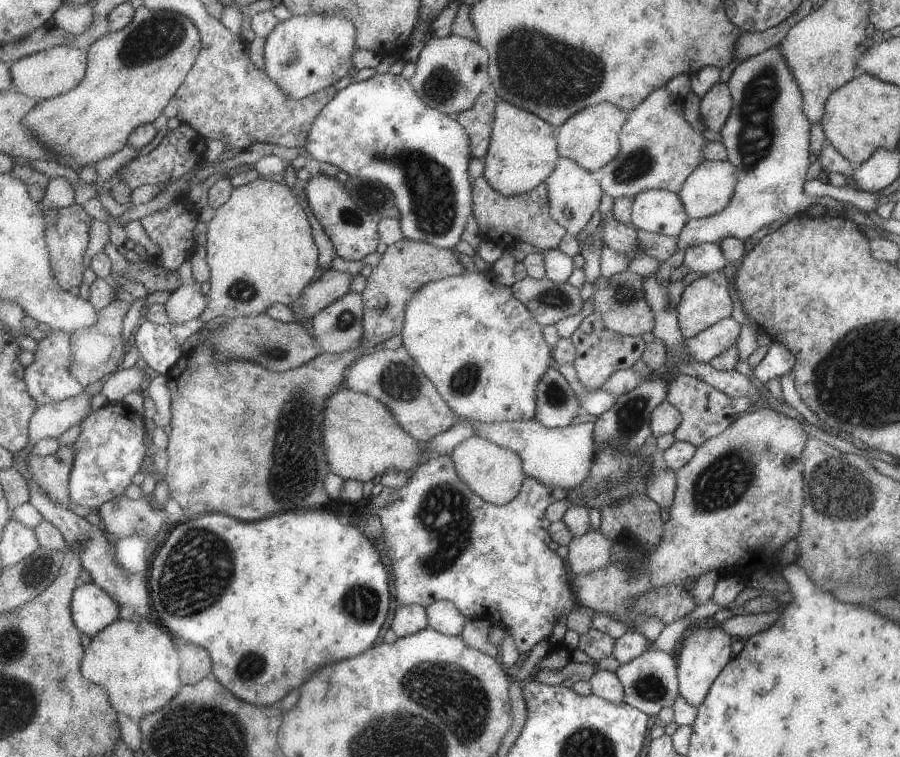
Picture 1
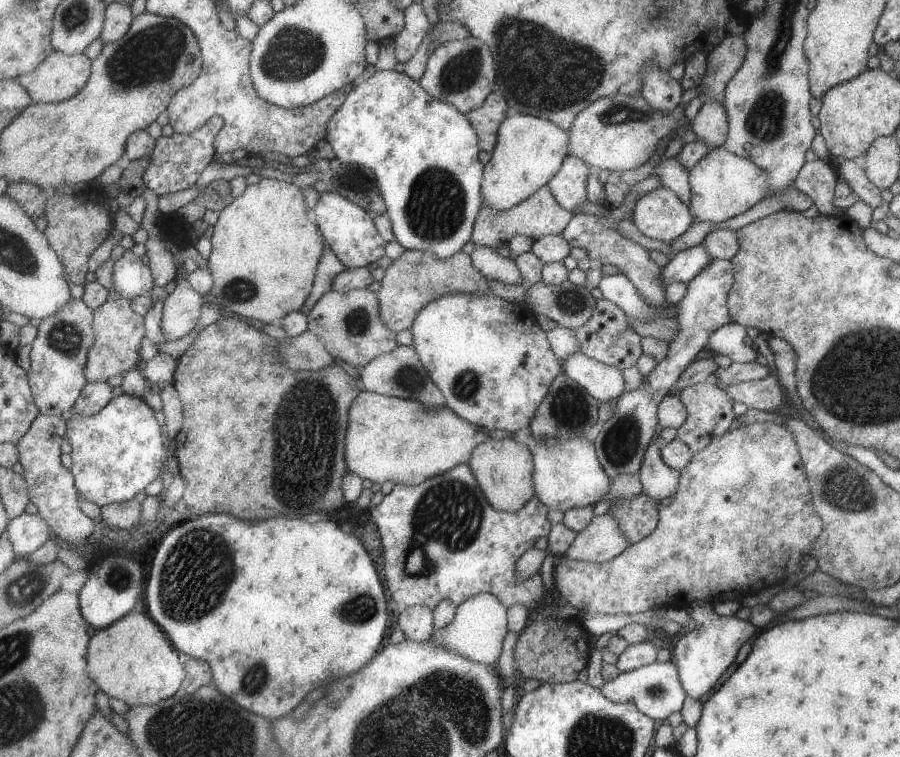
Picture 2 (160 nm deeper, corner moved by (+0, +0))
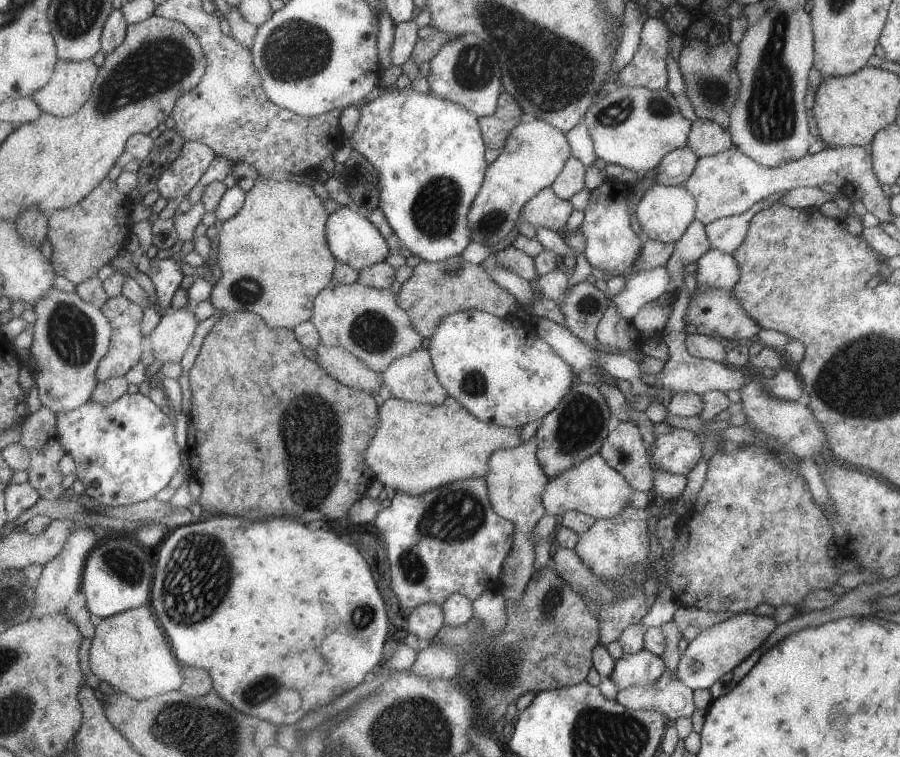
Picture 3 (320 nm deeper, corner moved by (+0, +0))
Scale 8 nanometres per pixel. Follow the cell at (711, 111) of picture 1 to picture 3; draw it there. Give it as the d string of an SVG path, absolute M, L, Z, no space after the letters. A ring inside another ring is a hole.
M695 119L690 126L686 145L698 156L708 157L727 150L732 145L730 134L717 123Z

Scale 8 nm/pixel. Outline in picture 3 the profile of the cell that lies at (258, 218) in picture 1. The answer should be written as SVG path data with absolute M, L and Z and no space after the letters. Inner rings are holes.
M261 178L247 192L243 208L227 221L220 232L218 261L221 276L213 286L211 302L222 313L251 311L265 319L270 327L294 329L311 321L315 301L334 279L338 259L331 252L326 224L332 214L311 186L296 181L275 182Z

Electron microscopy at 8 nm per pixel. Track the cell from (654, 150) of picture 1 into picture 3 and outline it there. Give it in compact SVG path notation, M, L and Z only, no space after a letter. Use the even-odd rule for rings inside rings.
M657 15L647 17L640 30L637 49L631 61L616 74L613 87L665 88L667 33L665 23Z

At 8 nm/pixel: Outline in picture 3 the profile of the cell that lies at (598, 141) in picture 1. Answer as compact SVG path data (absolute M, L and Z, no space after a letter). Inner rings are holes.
M613 87L613 90L597 104L590 104L582 121L591 137L596 158L600 158L605 164L618 164L639 175L644 175L655 168L673 149L683 148L692 123L678 109L676 98L669 91L665 88L649 90L647 87Z

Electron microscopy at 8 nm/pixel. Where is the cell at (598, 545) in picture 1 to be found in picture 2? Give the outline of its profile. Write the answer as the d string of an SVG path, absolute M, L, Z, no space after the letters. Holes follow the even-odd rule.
M609 513L593 515L589 524L576 533L563 556L576 561L606 563L621 554L630 542Z

